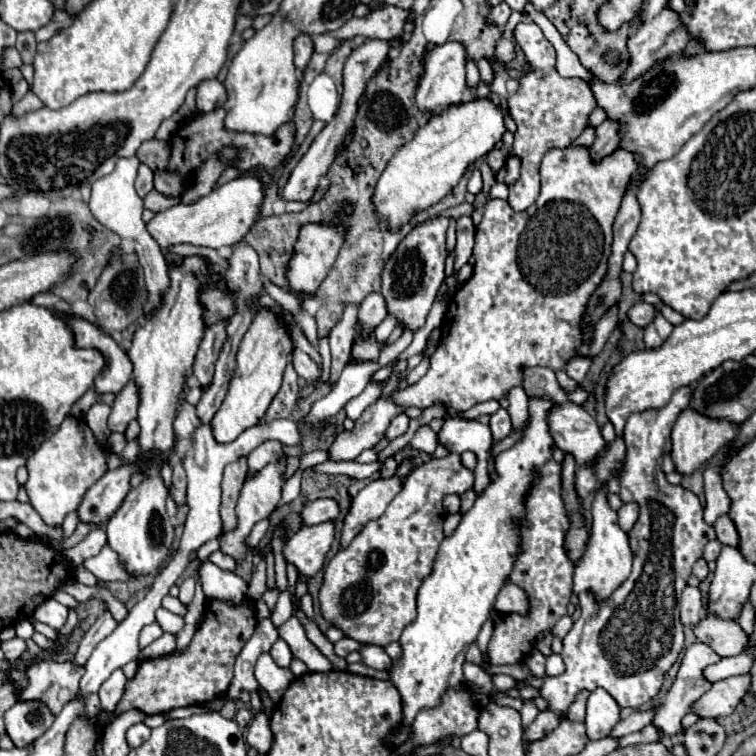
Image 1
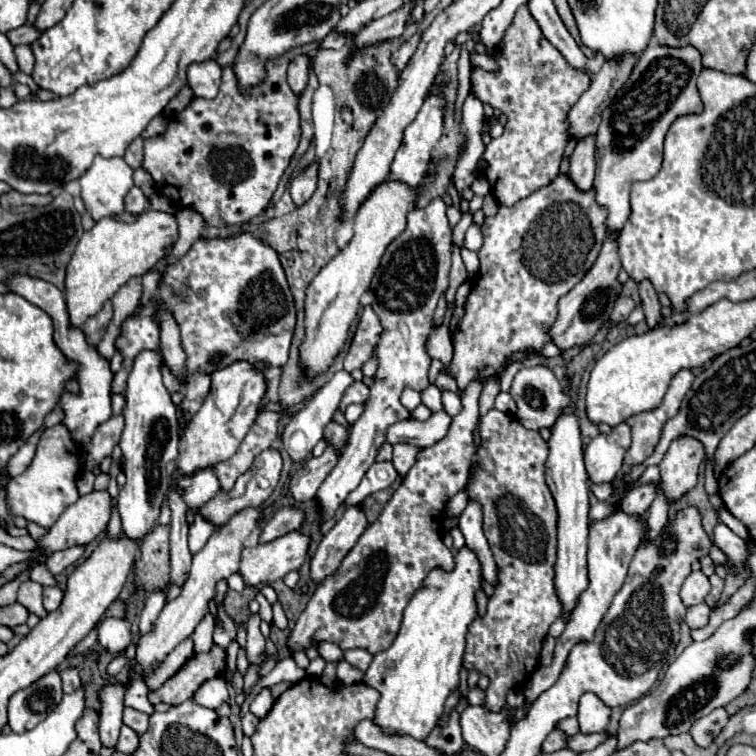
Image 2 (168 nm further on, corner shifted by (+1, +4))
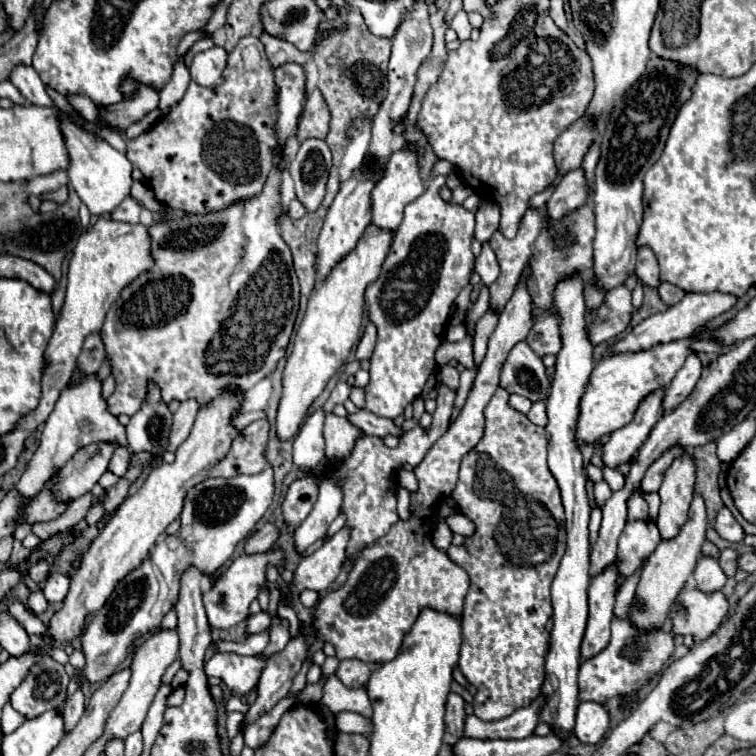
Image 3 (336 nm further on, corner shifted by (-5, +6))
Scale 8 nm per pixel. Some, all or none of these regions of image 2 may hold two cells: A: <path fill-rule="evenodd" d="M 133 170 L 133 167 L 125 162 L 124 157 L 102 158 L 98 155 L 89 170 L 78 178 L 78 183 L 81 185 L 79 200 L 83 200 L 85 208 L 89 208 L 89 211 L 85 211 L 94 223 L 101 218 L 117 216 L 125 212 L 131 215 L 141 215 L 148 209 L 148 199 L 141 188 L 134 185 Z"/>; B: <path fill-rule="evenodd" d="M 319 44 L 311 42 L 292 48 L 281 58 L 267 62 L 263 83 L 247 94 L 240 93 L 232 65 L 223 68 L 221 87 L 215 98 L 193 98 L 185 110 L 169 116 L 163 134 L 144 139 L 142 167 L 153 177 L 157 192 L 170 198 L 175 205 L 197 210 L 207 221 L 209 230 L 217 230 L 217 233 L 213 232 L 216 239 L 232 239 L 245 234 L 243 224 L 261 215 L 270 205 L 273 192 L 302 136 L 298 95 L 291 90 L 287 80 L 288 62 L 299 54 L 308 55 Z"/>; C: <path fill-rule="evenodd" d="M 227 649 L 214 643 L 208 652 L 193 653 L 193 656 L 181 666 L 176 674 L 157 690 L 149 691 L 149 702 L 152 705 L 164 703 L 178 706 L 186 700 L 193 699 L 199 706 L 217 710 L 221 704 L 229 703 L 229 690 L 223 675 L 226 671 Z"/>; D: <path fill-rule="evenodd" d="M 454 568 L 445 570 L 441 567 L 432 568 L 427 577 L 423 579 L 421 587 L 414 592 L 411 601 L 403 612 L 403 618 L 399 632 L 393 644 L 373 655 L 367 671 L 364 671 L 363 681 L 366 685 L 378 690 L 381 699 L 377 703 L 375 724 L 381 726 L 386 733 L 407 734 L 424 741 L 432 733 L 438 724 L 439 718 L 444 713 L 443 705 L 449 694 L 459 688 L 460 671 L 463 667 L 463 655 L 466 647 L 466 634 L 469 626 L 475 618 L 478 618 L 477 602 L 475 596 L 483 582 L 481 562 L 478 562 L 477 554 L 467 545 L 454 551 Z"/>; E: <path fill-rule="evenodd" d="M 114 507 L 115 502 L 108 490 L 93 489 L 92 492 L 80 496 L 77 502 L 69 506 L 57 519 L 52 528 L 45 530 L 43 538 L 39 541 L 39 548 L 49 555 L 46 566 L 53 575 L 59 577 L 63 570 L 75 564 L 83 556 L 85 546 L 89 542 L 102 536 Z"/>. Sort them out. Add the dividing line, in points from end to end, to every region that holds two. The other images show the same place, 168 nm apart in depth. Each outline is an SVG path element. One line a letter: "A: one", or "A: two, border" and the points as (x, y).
A: two, border (133, 184), (124, 196), (124, 208), (126, 211)
B: one
C: two, border (222, 676), (207, 679), (194, 692), (193, 698)
D: one
E: two, border (85, 545), (69, 545), (62, 549), (56, 549), (49, 555)

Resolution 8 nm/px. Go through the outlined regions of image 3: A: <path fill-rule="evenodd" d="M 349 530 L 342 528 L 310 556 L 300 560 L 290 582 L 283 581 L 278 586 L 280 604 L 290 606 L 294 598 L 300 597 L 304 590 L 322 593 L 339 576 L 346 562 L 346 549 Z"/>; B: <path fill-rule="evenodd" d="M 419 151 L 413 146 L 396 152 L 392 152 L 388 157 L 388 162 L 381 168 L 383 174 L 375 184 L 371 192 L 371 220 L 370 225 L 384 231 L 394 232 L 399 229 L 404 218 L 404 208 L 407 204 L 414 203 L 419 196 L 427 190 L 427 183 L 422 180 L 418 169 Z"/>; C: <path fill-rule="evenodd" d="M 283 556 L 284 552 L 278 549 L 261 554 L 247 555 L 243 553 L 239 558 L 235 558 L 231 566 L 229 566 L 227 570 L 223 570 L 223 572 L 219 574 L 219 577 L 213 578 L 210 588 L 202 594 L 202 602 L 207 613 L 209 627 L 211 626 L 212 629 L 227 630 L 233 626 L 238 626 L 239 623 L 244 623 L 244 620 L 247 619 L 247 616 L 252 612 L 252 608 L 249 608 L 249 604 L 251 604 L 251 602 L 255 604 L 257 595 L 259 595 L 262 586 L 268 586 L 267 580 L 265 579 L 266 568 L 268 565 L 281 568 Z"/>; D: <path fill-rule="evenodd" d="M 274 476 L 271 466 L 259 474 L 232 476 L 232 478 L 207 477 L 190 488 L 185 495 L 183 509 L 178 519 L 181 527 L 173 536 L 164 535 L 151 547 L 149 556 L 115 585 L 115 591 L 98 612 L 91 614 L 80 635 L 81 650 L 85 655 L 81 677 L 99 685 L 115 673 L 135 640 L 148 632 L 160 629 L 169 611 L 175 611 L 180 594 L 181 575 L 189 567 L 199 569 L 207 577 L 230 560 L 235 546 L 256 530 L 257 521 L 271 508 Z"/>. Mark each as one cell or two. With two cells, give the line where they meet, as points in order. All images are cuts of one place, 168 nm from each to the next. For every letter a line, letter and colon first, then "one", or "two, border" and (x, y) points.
A: one
B: one
C: one
D: one

